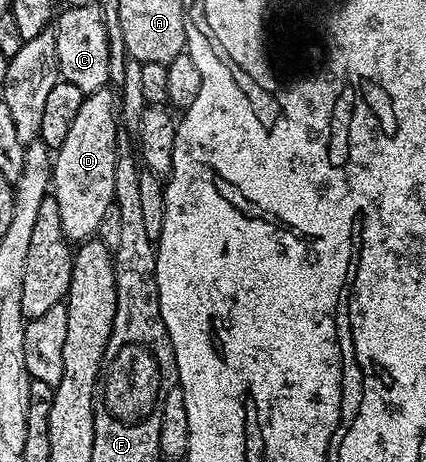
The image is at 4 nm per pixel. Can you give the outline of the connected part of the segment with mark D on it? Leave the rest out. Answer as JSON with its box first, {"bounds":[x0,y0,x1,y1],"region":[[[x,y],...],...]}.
{"bounds":[51,88,121,243],"region":[[[110,88],[98,89],[96,93],[88,93],[81,103],[81,111],[77,111],[77,119],[73,119],[73,127],[69,127],[69,136],[57,150],[51,166],[51,189],[57,203],[57,211],[61,211],[61,223],[68,241],[82,243],[94,238],[99,231],[101,219],[105,219],[105,210],[115,199],[113,175],[115,164],[119,158],[117,151],[117,135],[121,132],[121,121],[117,116],[117,97],[111,94]]]}

